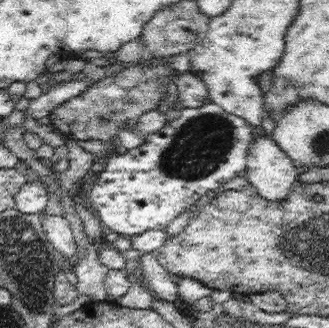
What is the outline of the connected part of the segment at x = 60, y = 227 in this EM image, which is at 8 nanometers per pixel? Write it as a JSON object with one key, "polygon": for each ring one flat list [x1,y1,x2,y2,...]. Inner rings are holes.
{"polygon":[[47,215,42,218,42,227,53,248,72,264,77,256,77,240,71,231,69,221,62,215]]}

